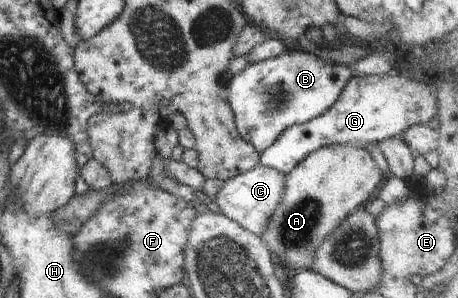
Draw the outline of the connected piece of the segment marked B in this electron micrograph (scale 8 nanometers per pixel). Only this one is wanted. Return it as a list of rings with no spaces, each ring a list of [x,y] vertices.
[[[299,50],[249,65],[229,80],[224,96],[234,112],[237,132],[245,142],[262,153],[291,126],[305,124],[327,112],[355,77],[349,64],[337,64]]]

